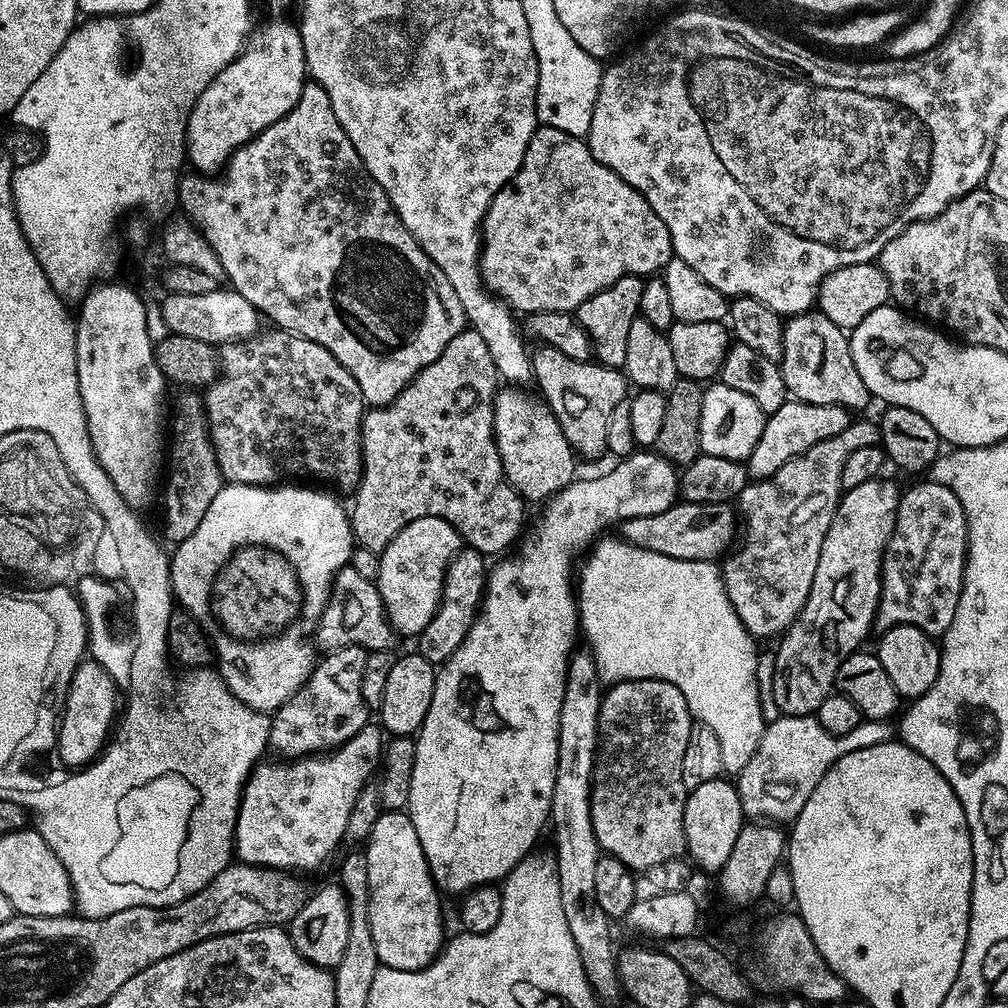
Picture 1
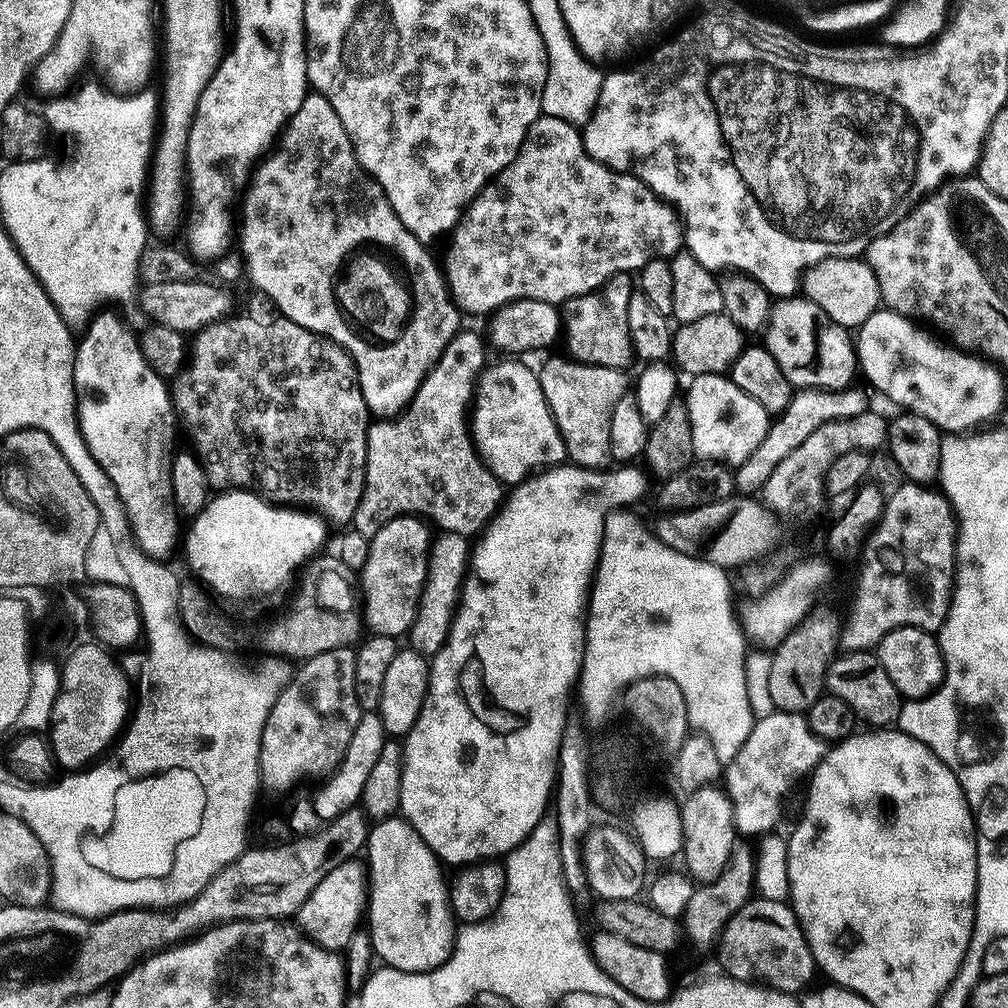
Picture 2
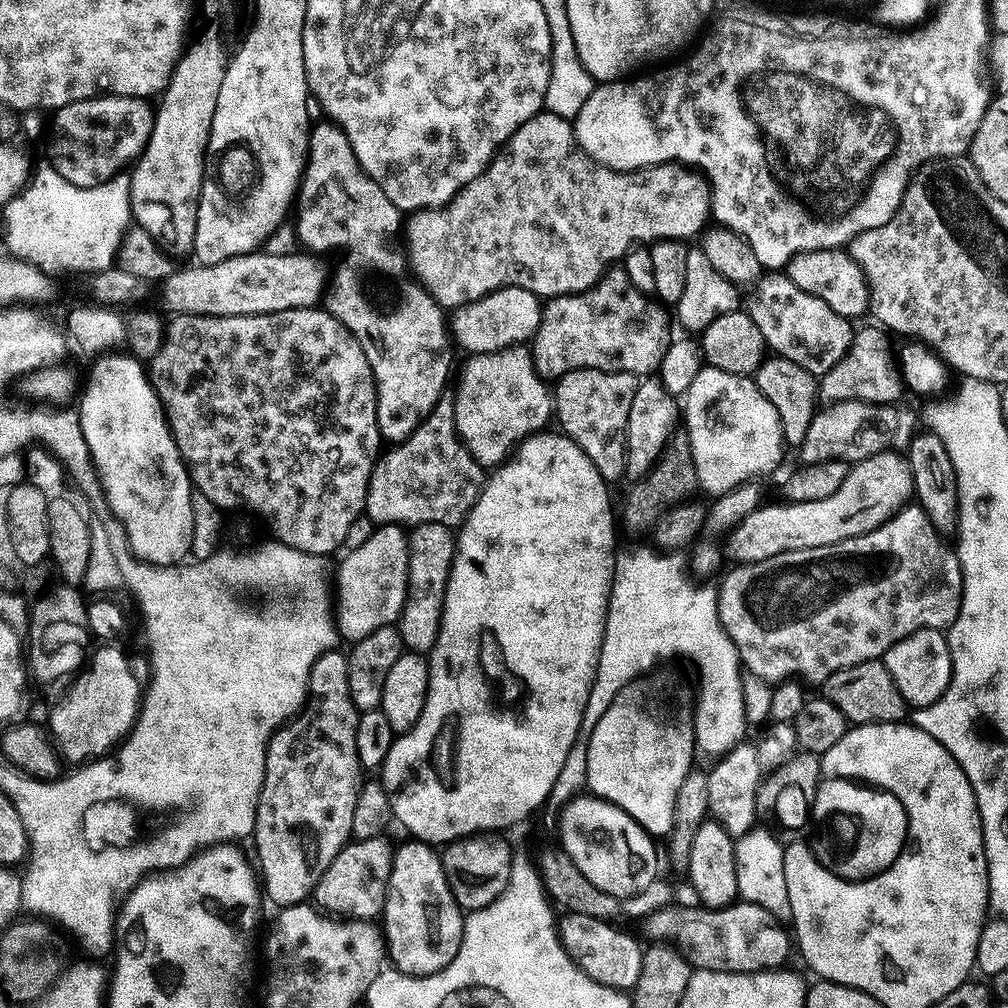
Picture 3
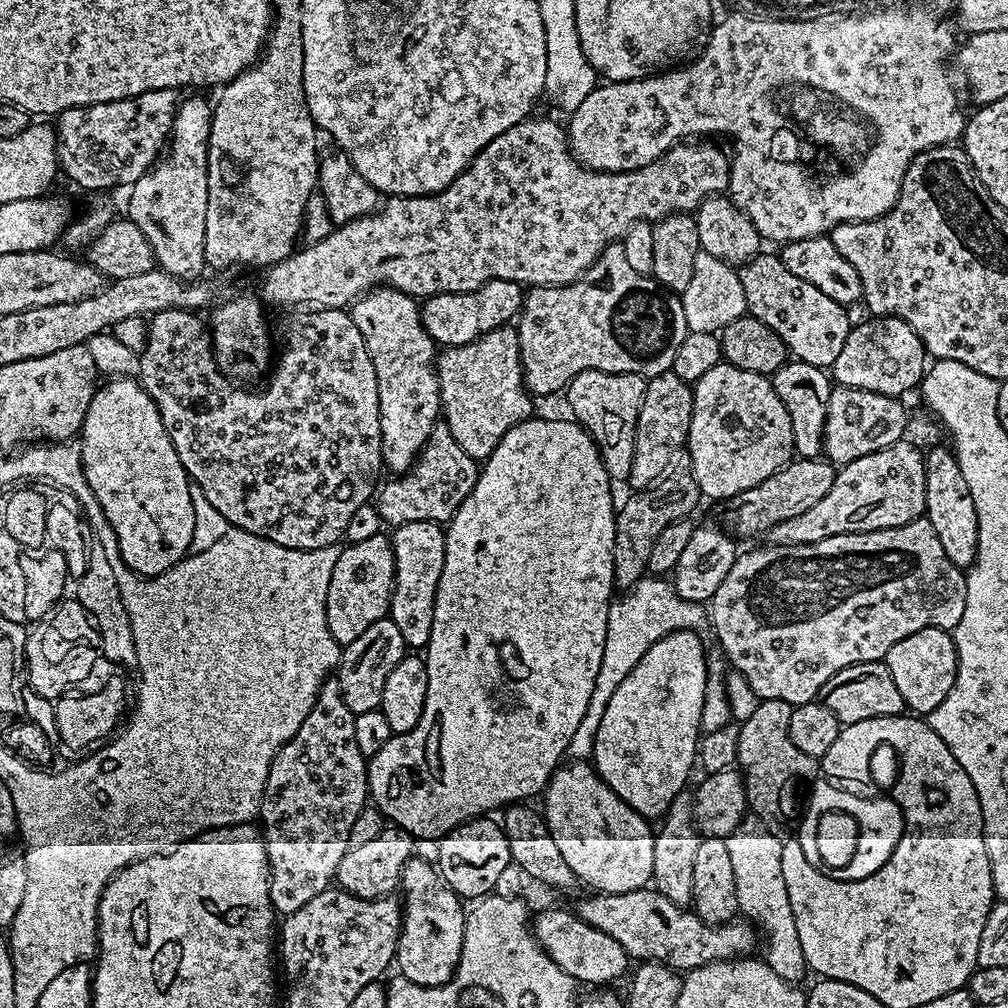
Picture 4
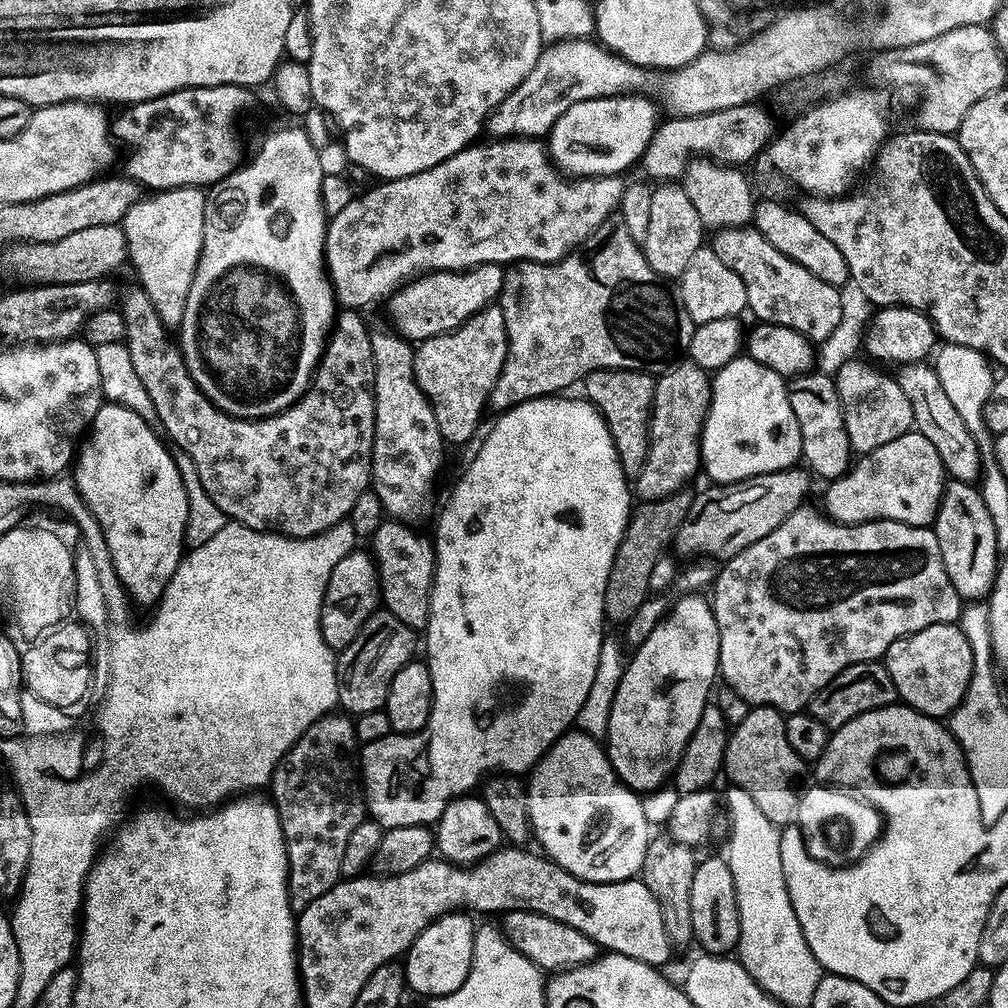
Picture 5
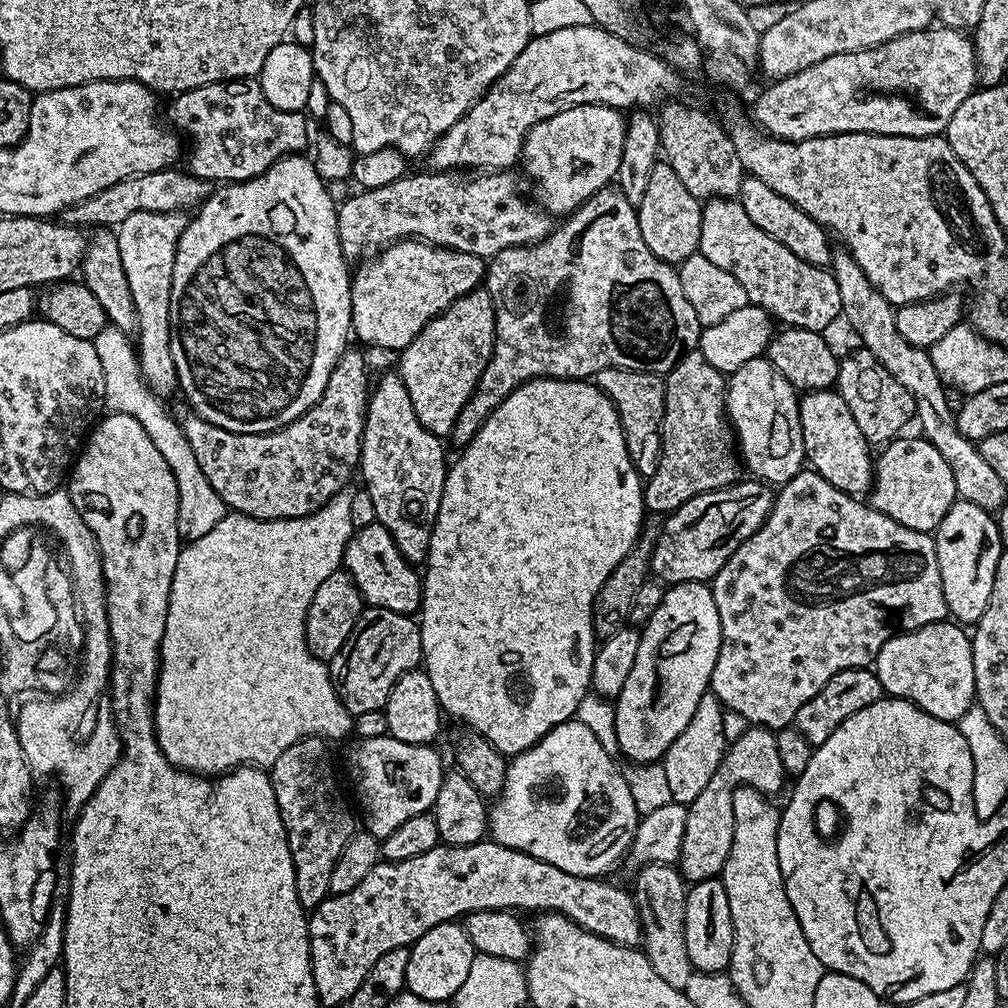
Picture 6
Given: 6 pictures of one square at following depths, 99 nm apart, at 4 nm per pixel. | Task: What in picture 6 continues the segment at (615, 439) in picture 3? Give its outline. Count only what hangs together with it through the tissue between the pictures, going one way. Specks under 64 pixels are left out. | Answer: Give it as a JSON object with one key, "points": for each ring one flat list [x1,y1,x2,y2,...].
{"points":[[607,368,598,370,594,377,597,388,614,402,622,430,626,438,626,450,634,462,641,477,655,474,660,461,660,427,664,417,664,382,665,377,658,372,626,370,625,368]]}

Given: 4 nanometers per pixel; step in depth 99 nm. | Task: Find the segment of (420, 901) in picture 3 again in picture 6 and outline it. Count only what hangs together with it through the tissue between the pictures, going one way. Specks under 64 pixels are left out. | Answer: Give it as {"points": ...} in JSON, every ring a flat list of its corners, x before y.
{"points":[[449,922,434,926,426,930,426,934,422,934,422,938,418,938,408,948,405,989,413,992,418,998,451,1001,462,982,466,982,466,974,470,974,470,966,477,954,463,923]]}

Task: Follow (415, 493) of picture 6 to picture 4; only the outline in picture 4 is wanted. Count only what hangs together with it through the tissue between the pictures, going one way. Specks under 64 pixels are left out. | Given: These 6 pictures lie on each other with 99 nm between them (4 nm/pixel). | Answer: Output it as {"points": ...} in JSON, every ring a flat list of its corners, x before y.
{"points":[[381,286,357,298,350,311,354,326,362,333,362,342,366,342,366,350,370,350,370,362,374,362,374,374,378,378,378,402,380,403,380,425,382,426,382,442,380,458,389,473,407,472,420,451,424,448,426,438,430,438,430,430,441,415,440,387,436,377,436,357,438,345,430,338,426,326,420,317,421,305,417,297,407,296,402,290]]}

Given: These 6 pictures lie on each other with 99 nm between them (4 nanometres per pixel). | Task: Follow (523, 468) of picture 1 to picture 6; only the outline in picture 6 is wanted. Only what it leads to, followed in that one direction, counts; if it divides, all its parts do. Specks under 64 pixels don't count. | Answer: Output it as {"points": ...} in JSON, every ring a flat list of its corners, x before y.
{"points":[[481,286,475,288,470,294,458,298,445,312,436,315,421,330,418,338,414,338,414,342,410,342,410,346,406,346,399,353,400,377,406,386,406,391,410,393,410,402,414,402,414,414,418,414,418,422,422,422,422,426,426,426,426,430,430,430,435,436,441,438,451,437,454,422,458,418,458,414,462,414,462,406,466,406,466,402,474,394,474,390,482,378,482,370,486,370,486,362,490,362,495,341,494,302,487,287]]}

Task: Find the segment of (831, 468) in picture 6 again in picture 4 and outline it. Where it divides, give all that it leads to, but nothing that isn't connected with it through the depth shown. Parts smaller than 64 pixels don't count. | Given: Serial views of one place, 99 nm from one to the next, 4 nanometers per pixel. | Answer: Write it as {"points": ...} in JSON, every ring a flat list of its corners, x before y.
{"points":[[792,358,781,365,770,379,778,398,782,398,782,406,786,406,786,414,790,414,795,455,806,460,817,459,824,450,826,406,830,402,830,394,834,387,829,373,823,368,810,366,806,362]]}

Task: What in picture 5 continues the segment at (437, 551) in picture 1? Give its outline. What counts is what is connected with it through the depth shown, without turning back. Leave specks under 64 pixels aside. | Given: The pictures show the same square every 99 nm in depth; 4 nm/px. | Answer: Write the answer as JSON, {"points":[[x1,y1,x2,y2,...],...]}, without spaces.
{"points":[[352,551,334,566,330,574,330,582,326,586,326,594,322,602,320,625,322,638,333,650,343,650,358,638,358,630,381,607,380,576,376,573,376,562,371,551]]}

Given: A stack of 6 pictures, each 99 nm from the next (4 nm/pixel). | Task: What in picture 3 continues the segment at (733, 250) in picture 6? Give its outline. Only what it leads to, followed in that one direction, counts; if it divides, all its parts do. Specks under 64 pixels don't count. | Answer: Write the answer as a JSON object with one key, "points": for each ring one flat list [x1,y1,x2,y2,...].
{"points":[[786,274,761,275,752,291,752,301,746,304,746,311,761,330,765,345,775,355,802,366,802,370,819,378,825,376,850,350,853,321,842,314,834,314,822,298,814,298,814,294,806,294,806,290,798,290]]}

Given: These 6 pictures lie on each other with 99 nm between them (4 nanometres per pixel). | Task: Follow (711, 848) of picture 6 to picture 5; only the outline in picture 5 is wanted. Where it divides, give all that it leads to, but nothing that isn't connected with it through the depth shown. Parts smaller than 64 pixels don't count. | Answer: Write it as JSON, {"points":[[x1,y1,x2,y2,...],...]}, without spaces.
{"points":[[753,705,742,722,736,724,728,735,726,750,724,751,723,775,728,776,728,781,733,787,746,789,754,792,756,800,759,801,764,813,777,826,787,825,791,820,790,812,799,809,799,797,802,788,800,786,804,780,806,761,794,753,790,747,790,742,786,740,785,715,777,711,774,707,758,707]]}

